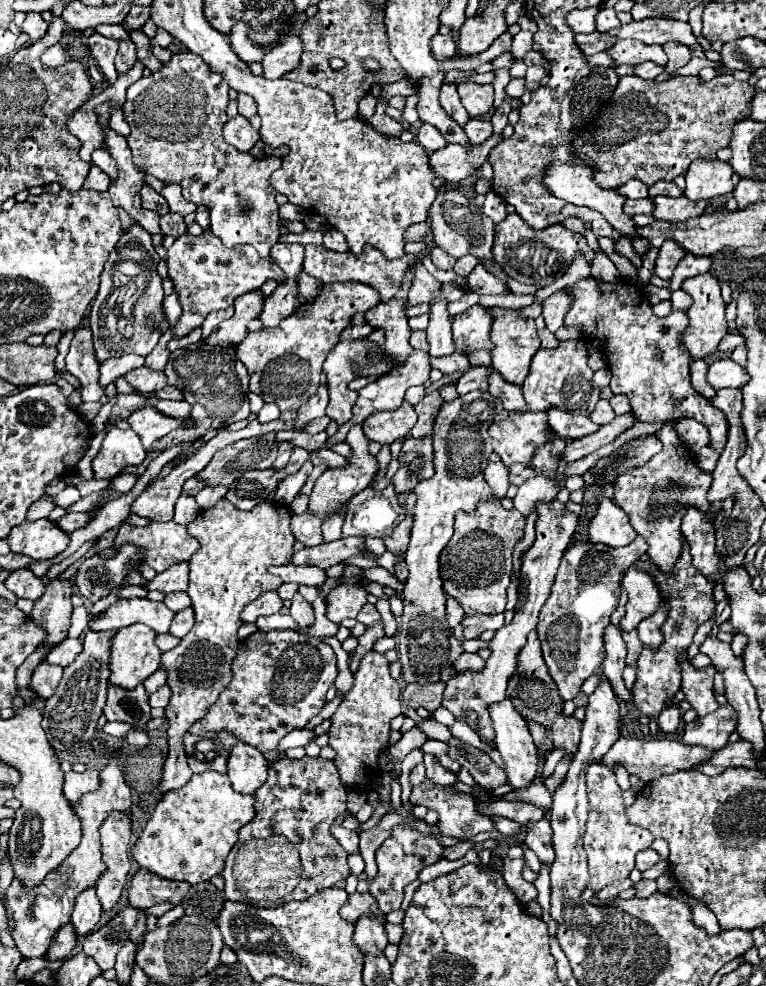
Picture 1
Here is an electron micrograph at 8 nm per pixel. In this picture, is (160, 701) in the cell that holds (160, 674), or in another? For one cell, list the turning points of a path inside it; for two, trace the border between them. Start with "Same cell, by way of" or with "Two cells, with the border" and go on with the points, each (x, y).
Two cells, with the border (149, 695), (152, 695), (154, 692), (156, 692), (156, 690), (158, 690), (158, 688), (161, 688), (165, 683), (167, 683)

